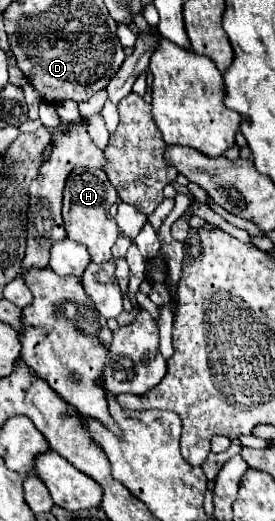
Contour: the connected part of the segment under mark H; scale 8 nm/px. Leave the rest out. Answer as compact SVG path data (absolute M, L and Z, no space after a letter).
M74 168L66 180L64 188L64 202L62 202L62 216L66 234L70 240L84 244L92 256L92 262L102 264L112 258L110 248L120 236L120 230L116 226L116 220L110 220L110 206L118 200L118 194L114 186L110 184L104 170L96 168Z

